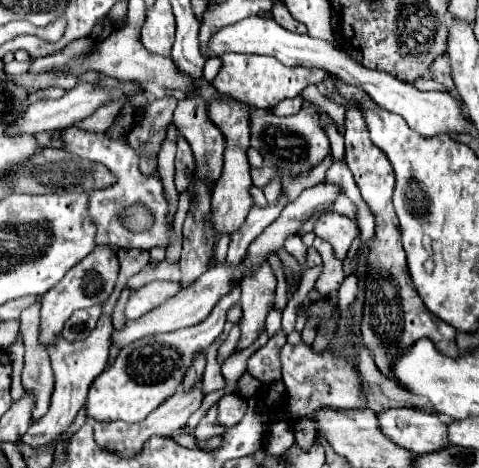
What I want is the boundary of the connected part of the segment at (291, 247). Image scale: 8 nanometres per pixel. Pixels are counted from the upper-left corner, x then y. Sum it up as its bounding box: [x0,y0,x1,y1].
[285,235,307,267]

